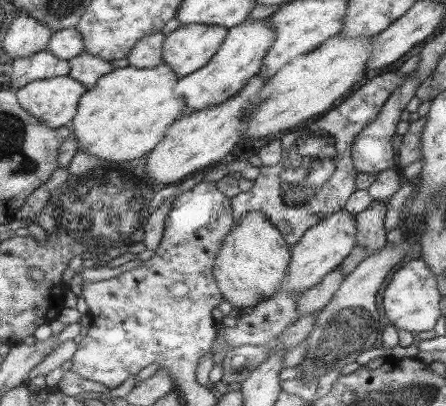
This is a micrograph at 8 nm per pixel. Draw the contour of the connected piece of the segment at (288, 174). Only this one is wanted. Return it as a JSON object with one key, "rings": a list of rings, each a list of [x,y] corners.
{"rings":[[[397,72],[375,76],[337,109],[304,129],[284,135],[280,139],[283,161],[274,166],[260,167],[253,188],[232,197],[236,222],[251,212],[264,213],[292,247],[299,244],[304,233],[329,213],[343,210],[347,199],[357,189],[357,171],[352,155],[357,134],[378,119],[389,96],[409,78],[411,74],[399,75]]]}

